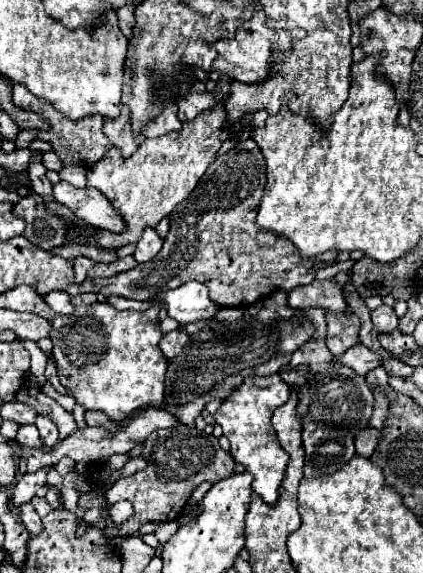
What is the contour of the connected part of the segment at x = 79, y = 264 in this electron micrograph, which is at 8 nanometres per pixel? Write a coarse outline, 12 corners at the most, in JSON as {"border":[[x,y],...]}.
{"border":[[75,257],[75,281],[83,283],[87,271],[95,265],[95,261],[87,257]]}

